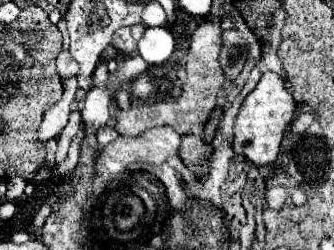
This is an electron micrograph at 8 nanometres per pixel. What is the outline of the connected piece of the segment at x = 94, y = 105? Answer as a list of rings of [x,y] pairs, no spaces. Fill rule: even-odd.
[[[101,62],[93,74],[93,88],[89,90],[89,94],[85,96],[83,100],[83,110],[81,110],[81,116],[83,116],[83,122],[85,122],[85,144],[91,148],[91,150],[97,150],[99,144],[97,144],[97,138],[95,138],[95,130],[99,126],[105,126],[107,120],[111,118],[111,98],[101,90],[105,80],[107,80],[107,64]]]

